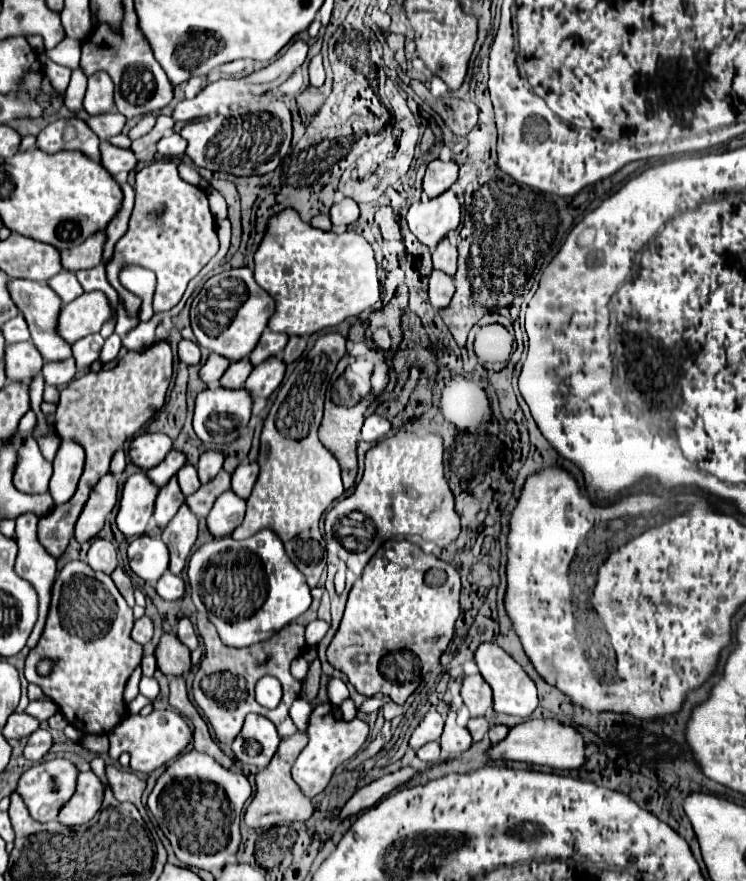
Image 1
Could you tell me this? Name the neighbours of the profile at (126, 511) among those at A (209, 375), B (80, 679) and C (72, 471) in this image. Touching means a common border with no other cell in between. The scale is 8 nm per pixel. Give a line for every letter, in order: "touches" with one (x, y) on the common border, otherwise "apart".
A: apart
B: apart
C: apart

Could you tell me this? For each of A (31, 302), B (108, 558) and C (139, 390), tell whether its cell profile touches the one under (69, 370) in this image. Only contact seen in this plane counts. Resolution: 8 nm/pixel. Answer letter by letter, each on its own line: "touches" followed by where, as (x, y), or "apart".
A: touches (58, 360)
B: apart
C: touches (68, 384)

